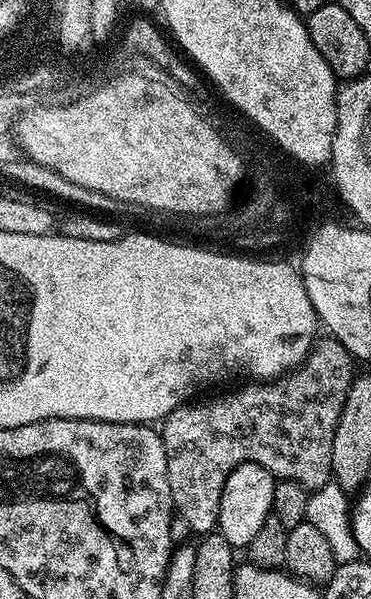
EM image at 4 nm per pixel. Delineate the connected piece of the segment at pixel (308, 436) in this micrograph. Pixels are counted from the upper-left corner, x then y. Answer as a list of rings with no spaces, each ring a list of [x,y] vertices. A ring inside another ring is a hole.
[[[331,338],[317,339],[299,368],[271,382],[248,382],[237,392],[216,396],[205,404],[189,402],[176,408],[162,421],[164,449],[168,459],[168,477],[173,509],[199,534],[208,534],[217,527],[216,515],[226,478],[239,464],[260,464],[273,469],[281,480],[297,480],[309,490],[324,487],[332,480],[332,447],[334,430],[352,385],[354,358],[343,343]]]

